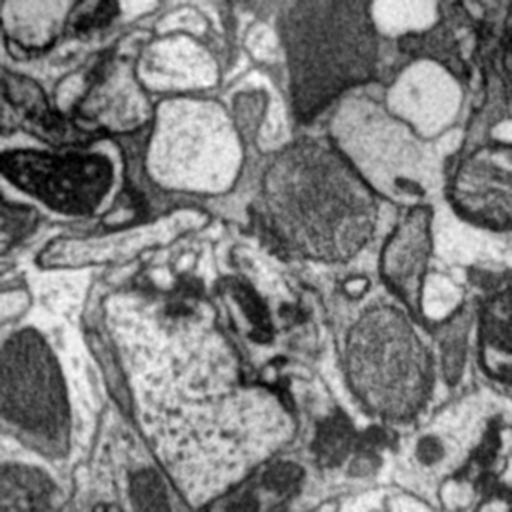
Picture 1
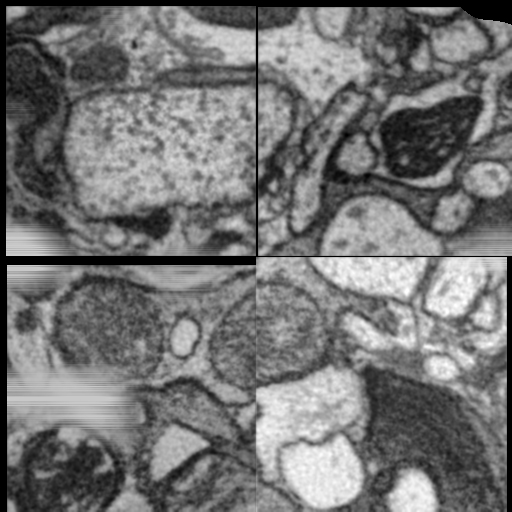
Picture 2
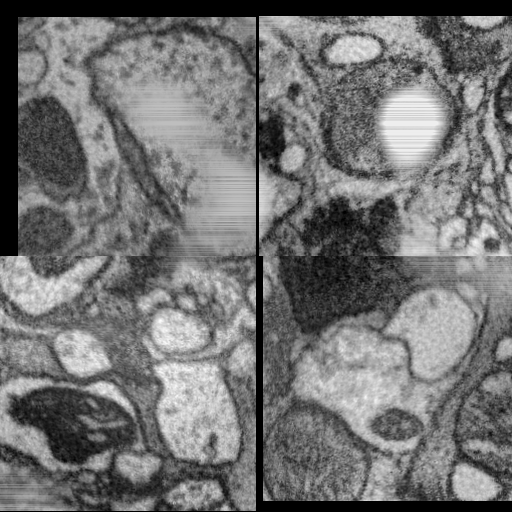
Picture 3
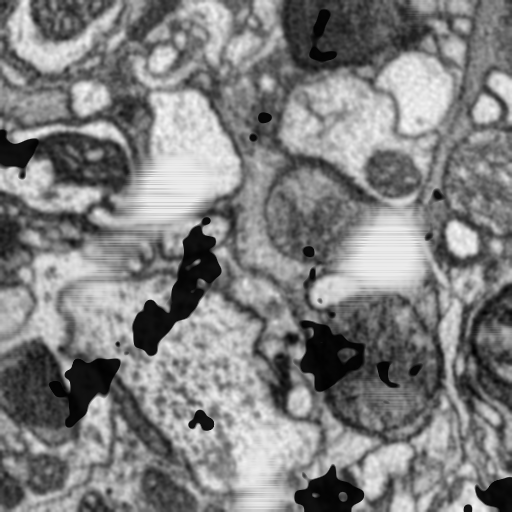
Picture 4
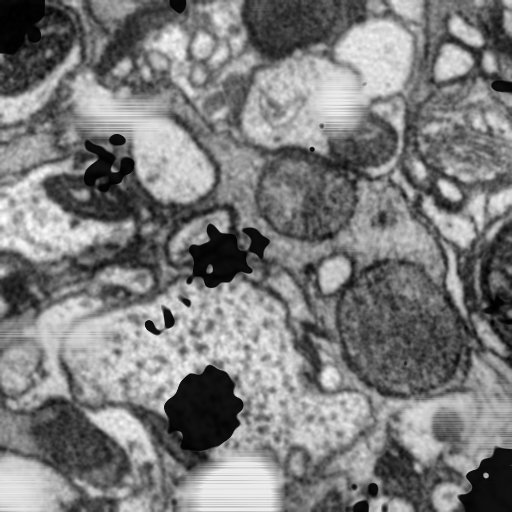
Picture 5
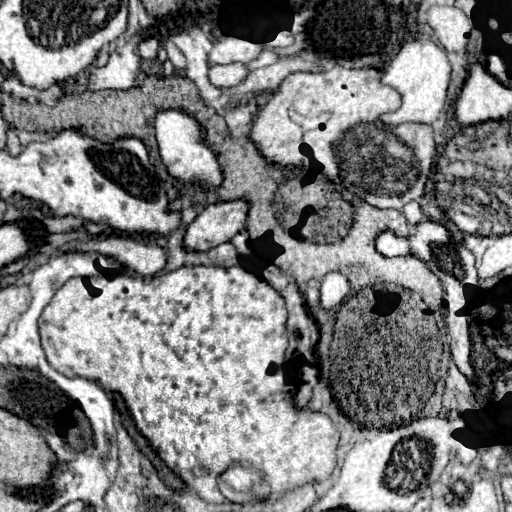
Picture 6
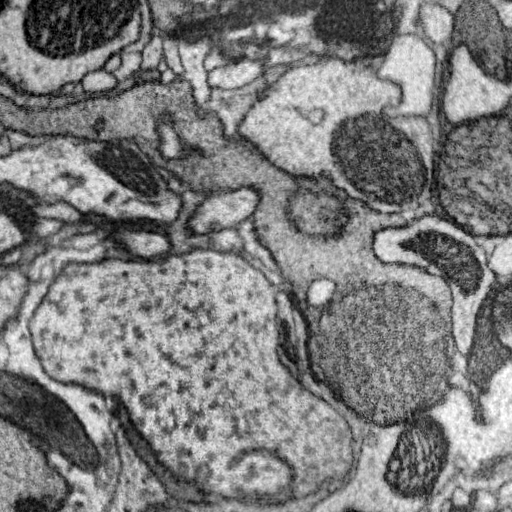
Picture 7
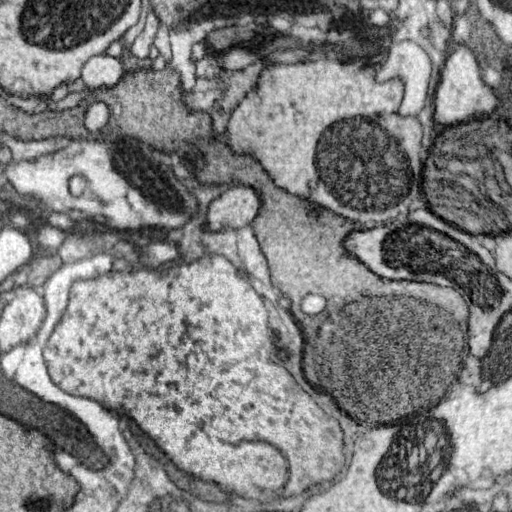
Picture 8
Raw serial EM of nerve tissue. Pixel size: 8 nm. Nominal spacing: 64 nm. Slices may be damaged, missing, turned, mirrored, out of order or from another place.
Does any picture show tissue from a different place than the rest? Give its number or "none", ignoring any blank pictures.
none

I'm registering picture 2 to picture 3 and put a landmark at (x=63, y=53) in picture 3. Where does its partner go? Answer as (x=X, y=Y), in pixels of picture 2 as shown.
(x=324, y=56)

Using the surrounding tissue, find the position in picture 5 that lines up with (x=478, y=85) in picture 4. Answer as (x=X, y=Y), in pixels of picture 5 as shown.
(x=443, y=39)

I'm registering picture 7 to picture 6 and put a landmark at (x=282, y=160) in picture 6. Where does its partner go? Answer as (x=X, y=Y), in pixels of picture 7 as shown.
(x=290, y=158)

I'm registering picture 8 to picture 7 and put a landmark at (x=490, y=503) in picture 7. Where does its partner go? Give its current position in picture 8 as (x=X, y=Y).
(x=484, y=508)

